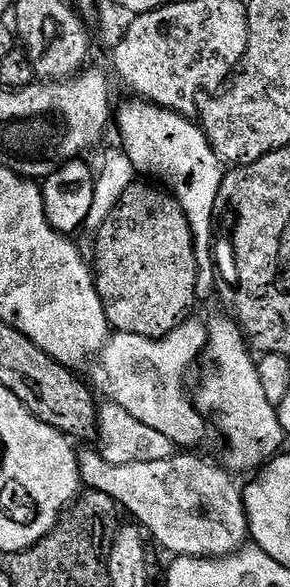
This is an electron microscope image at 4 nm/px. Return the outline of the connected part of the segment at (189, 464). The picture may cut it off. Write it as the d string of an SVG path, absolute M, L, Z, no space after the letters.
M92 448L92 450L81 449L76 455L78 460L78 468L80 469L81 483L88 490L97 490L106 496L110 496L115 500L117 507L129 510L133 514L135 521L153 538L158 545L164 550L169 550L169 555L179 556L181 558L225 558L227 554L234 554L237 550L241 549L249 541L250 535L248 533L248 517L244 511L244 495L241 487L236 487L236 482L231 473L227 469L221 468L219 465L211 466L208 462L203 462L200 458L195 458L195 453L180 452L166 460L152 460L150 462L135 462L134 464L110 464L101 456L99 449Z

